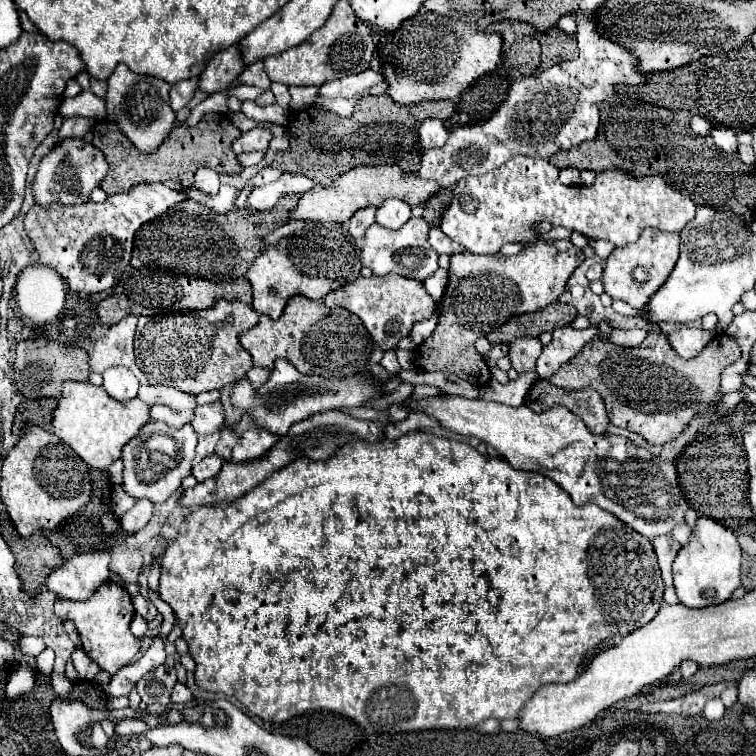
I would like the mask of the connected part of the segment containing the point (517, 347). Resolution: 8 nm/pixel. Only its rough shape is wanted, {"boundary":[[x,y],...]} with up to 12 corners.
{"boundary":[[520,338],[510,344],[512,368],[522,374],[536,366],[540,338]]}

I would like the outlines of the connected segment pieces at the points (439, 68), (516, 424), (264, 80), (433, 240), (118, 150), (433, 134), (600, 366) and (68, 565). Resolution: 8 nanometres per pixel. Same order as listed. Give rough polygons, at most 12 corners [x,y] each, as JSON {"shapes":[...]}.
{"shapes":[[[428,10],[382,40],[396,104],[456,98],[502,36]],[[442,396],[410,408],[478,436],[650,540],[684,524],[674,464],[536,414]],[[262,62],[250,64],[238,76],[232,86],[224,92],[240,86],[260,86],[268,90],[272,82],[268,80]],[[440,228],[430,230],[430,244],[438,254],[464,252],[450,240]],[[206,114],[176,126],[152,154],[106,134],[108,196],[140,182],[190,188],[194,172],[240,174],[240,130]],[[428,118],[420,124],[420,144],[442,148],[448,130],[442,120]],[[660,332],[592,338],[550,378],[594,388],[614,426],[666,444],[714,414],[740,346],[680,358]],[[78,554],[48,576],[58,598],[88,600],[108,580],[110,554]]]}

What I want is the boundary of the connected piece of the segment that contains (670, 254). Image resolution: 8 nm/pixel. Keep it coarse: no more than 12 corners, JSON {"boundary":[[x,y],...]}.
{"boundary":[[646,230],[608,256],[612,300],[644,310],[676,266],[680,234]]}

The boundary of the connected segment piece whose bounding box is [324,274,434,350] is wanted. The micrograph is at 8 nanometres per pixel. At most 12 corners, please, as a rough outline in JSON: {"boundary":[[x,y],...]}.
{"boundary":[[358,278],[324,298],[394,350],[434,310],[424,284]]}

